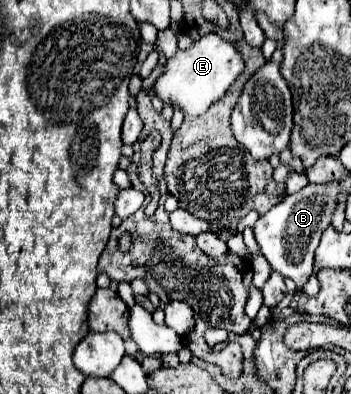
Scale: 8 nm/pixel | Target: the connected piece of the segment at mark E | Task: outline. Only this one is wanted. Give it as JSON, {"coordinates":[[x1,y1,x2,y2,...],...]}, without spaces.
{"coordinates":[[208,34,196,40,188,50,178,50,164,64,162,74,154,82,154,94,164,104,178,106,186,118,196,118,224,96,224,92,240,76,242,70,244,60,234,48,234,42,226,42,216,34]]}

